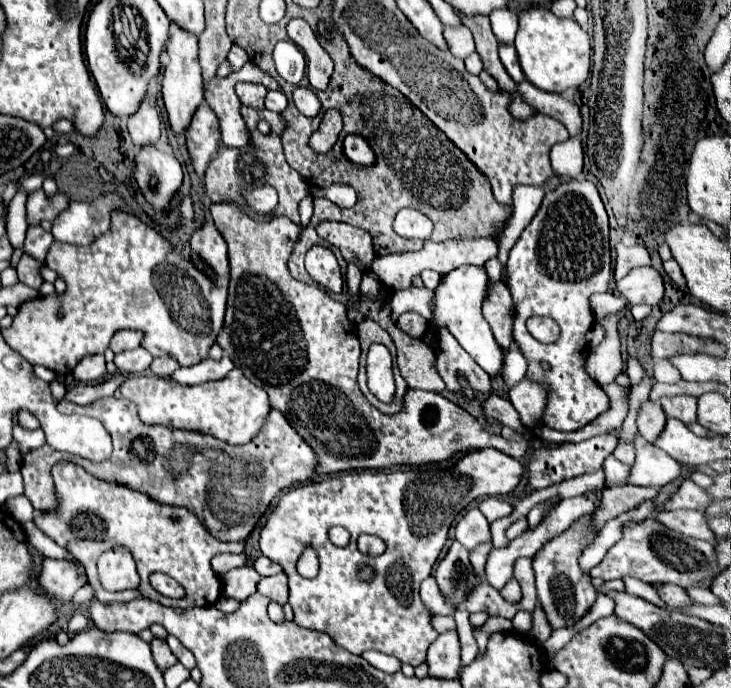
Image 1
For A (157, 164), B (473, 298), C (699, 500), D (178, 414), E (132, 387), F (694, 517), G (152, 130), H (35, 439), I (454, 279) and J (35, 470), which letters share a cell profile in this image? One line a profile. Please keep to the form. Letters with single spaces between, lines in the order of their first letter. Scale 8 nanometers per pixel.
A
B I
C
D E
F
G
H
J

